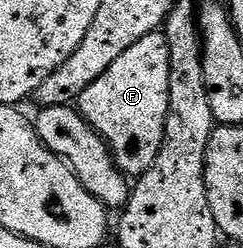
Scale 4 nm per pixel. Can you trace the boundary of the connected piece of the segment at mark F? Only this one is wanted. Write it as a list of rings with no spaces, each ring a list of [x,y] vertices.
[[[153,31],[143,41],[135,41],[122,53],[107,73],[83,89],[79,100],[81,116],[101,134],[113,152],[113,161],[127,177],[140,177],[155,165],[163,145],[169,112],[171,53],[161,31]]]

